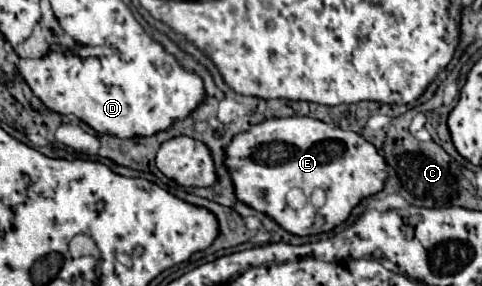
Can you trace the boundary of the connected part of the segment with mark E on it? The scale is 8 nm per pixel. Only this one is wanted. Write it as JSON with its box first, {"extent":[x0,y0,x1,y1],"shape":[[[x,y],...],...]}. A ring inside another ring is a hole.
{"extent":[225,117,385,235],"shape":[[[281,117],[281,119],[267,119],[259,125],[249,127],[243,133],[233,135],[229,145],[225,147],[225,165],[233,167],[231,171],[231,181],[235,195],[241,203],[249,205],[255,211],[265,213],[271,217],[275,223],[279,223],[287,233],[291,235],[317,235],[331,231],[333,227],[341,225],[351,209],[367,195],[377,193],[383,187],[385,181],[385,161],[377,153],[375,145],[365,141],[363,137],[343,131],[335,125],[327,125],[319,119],[311,117]],[[291,189],[301,189],[303,195],[307,197],[305,207],[293,209],[287,205],[287,193]],[[315,191],[321,191],[325,195],[321,205],[315,205],[311,195]]]}

